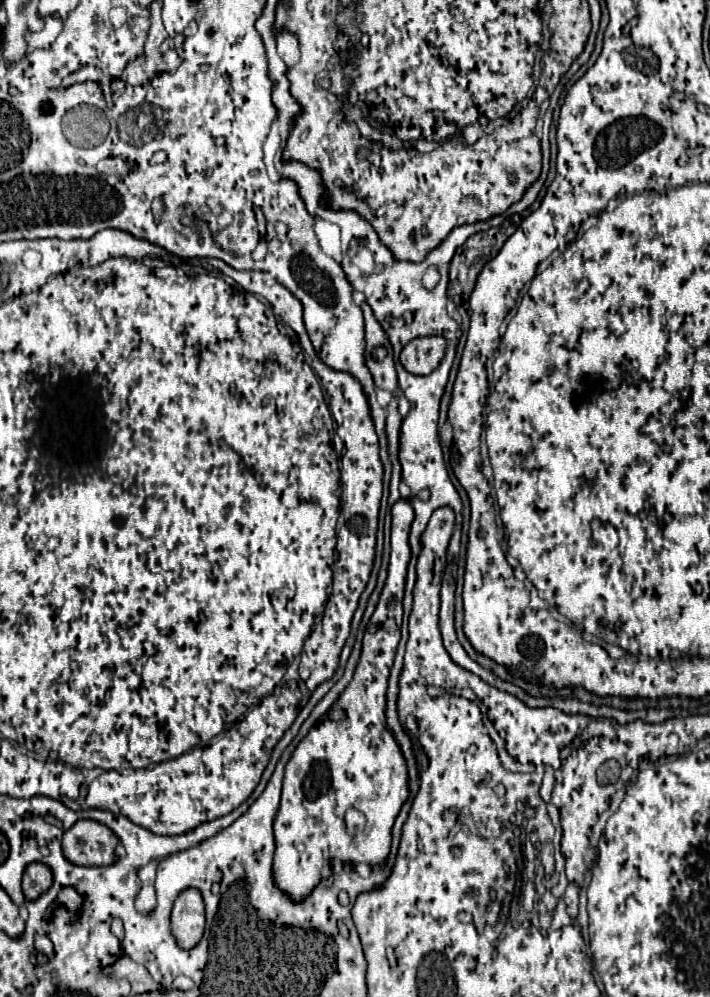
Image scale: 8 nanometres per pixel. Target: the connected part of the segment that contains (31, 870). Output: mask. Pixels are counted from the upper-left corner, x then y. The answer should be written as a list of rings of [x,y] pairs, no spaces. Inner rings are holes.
[[[34,862],[24,870],[22,890],[26,900],[36,900],[40,894],[44,894],[52,886],[52,872],[42,862]]]

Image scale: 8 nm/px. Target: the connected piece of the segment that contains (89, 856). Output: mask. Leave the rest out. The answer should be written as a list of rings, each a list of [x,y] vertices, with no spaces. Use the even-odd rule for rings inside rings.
[[[78,820],[64,832],[62,850],[68,862],[76,866],[108,866],[116,854],[116,834],[94,820]]]

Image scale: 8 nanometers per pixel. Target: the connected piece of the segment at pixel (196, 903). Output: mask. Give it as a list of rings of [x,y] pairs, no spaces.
[[[196,888],[184,890],[172,908],[172,936],[184,950],[194,948],[204,934],[204,902]]]

